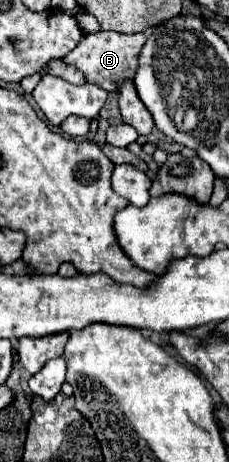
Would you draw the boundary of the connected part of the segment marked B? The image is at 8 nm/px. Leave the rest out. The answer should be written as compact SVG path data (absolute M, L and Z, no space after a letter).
M154 27L146 29L142 33L136 33L136 35L122 35L122 33L114 33L114 31L98 31L98 33L84 37L78 43L78 47L72 53L68 53L62 61L66 65L80 69L86 75L88 83L94 83L94 85L98 85L106 91L118 91L124 85L124 81L134 79L134 73L136 73L138 61L140 61L140 51L142 51L146 39L152 33L154 33Z

